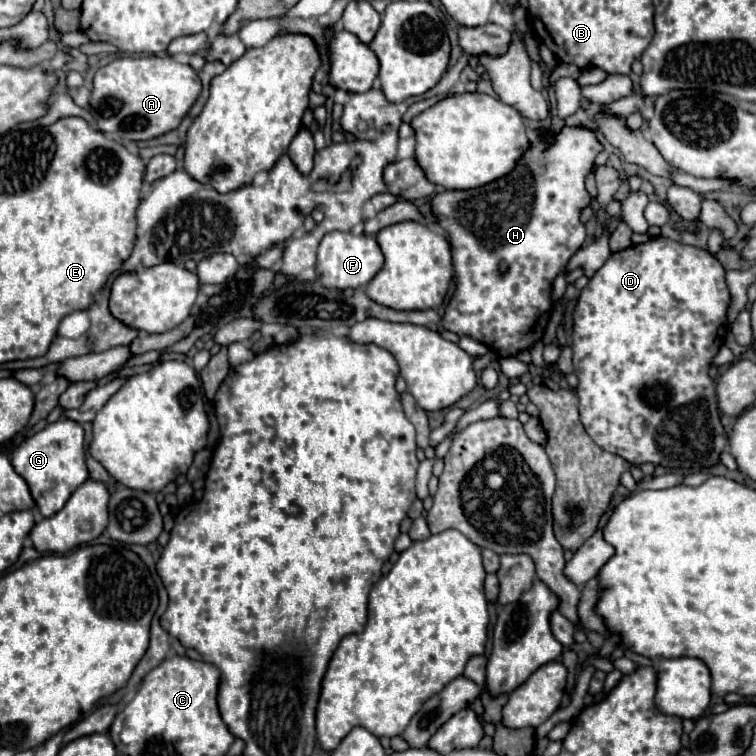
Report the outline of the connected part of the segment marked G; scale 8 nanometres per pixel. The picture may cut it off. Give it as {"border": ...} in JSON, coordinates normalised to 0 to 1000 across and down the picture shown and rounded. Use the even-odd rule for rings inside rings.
{"border":[[[79,553],[63,561],[58,569],[48,571],[42,579],[34,579],[19,595],[16,616],[34,635],[56,683],[74,680],[87,667],[93,653],[116,635],[111,603],[111,566],[93,553]]]}

